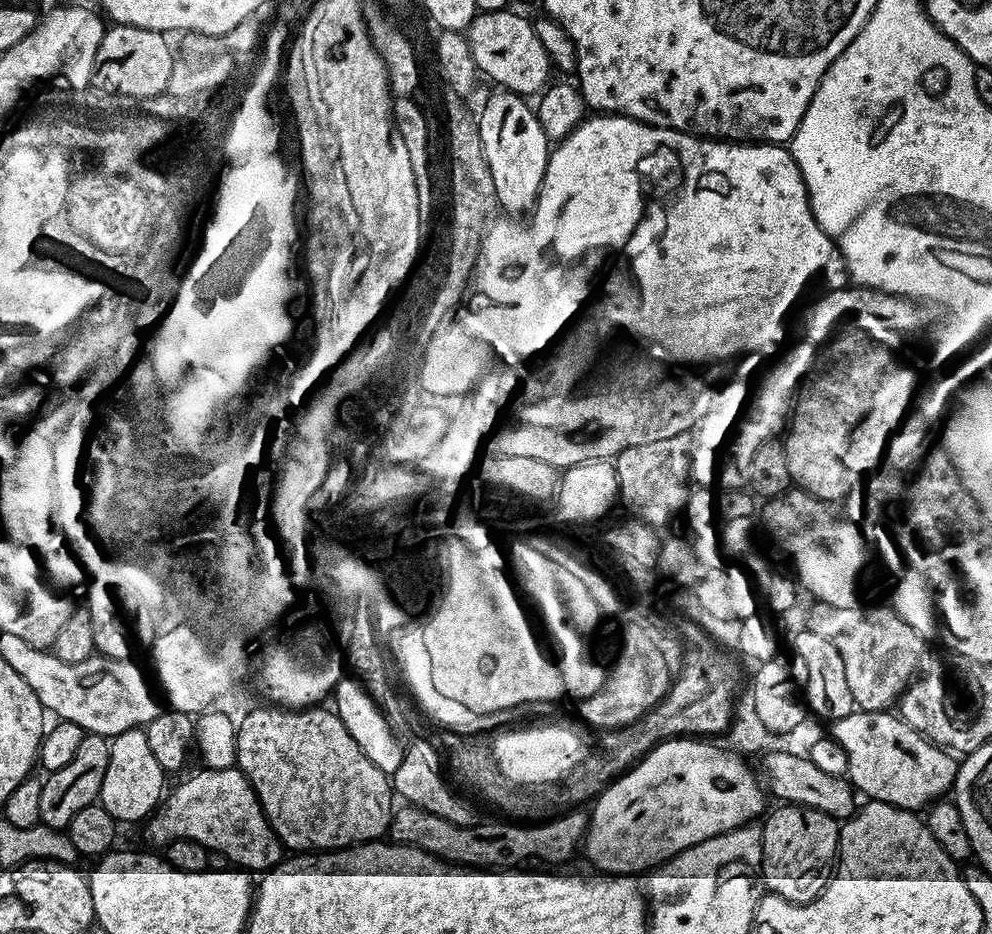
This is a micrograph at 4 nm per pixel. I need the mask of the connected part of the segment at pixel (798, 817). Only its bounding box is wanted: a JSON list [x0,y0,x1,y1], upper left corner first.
[762,804,838,904]

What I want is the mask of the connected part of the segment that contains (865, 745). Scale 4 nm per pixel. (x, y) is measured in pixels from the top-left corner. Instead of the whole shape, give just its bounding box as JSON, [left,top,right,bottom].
[831,710,957,810]

